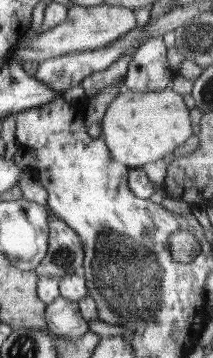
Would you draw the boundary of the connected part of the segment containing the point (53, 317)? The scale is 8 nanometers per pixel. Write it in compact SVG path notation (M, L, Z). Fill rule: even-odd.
M61 296L46 306L45 319L49 331L67 340L77 340L89 331L78 304Z

